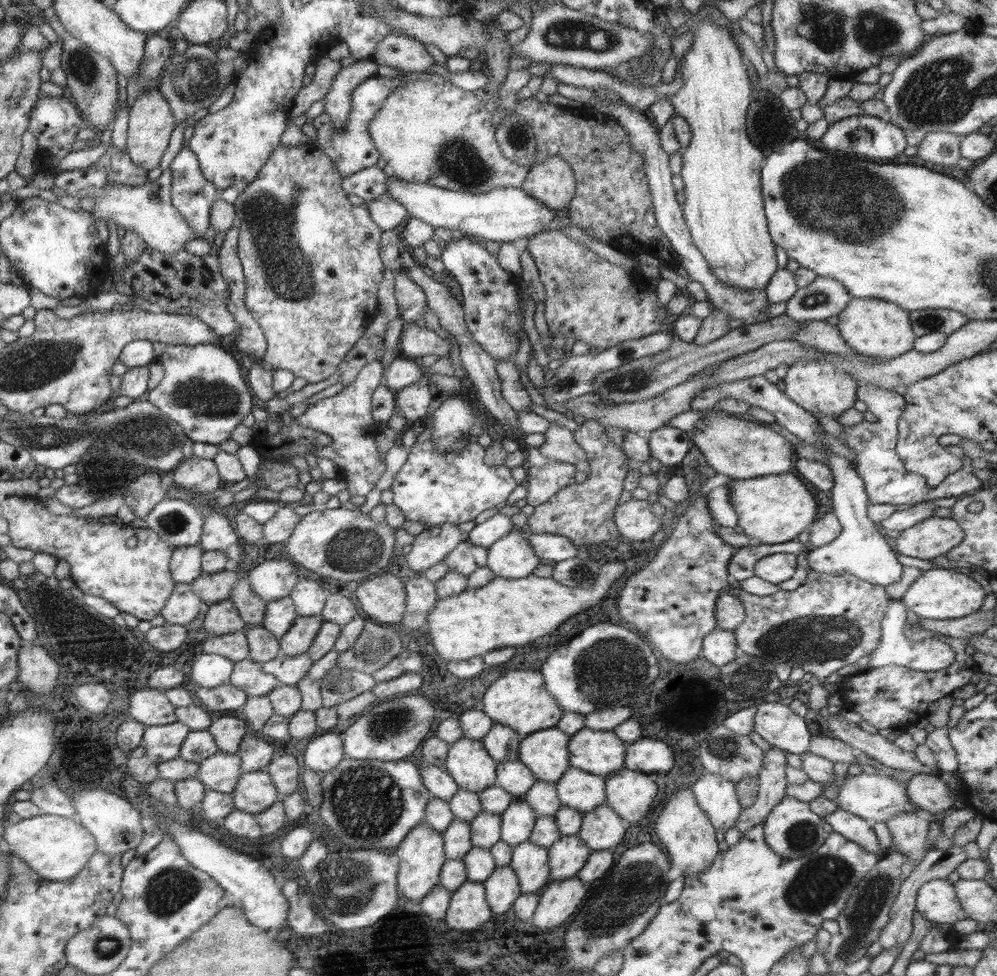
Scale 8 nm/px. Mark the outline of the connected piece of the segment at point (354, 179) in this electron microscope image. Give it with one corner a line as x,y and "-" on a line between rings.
376,165
358,170
351,176
341,178
341,189
346,195
358,196
364,203
379,198
387,192
387,178
390,172
387,169
378,168

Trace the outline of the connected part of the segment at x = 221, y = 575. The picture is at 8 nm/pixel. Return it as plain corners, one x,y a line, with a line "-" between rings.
236,571
215,572
207,574
201,572
193,582
190,583
193,594
206,605
227,600
230,596
230,590
237,584
239,573

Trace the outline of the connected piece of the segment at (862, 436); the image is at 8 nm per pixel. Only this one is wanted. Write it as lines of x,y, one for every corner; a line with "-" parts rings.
861,384
856,388
856,400
865,403
867,411
877,418
875,422
862,420
853,426
842,426
841,431
843,444
851,448
855,454
855,458
849,463
865,483
868,504
916,505
925,500
933,500
933,498
949,498
950,496
959,498
962,495
970,495
981,486
981,480
976,478
972,471
971,459
963,454
959,444
949,445
947,450
962,461
960,468
947,474
937,486
927,486
925,478
905,470
903,462
899,460
895,452
898,433
896,424
906,404
902,391

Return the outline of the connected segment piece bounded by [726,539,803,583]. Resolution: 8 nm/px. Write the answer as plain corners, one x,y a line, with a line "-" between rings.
794,539
780,544
751,544
739,548
727,562
726,571
735,583
754,575
754,564
757,559
776,553
787,553
797,556
803,548
803,540

